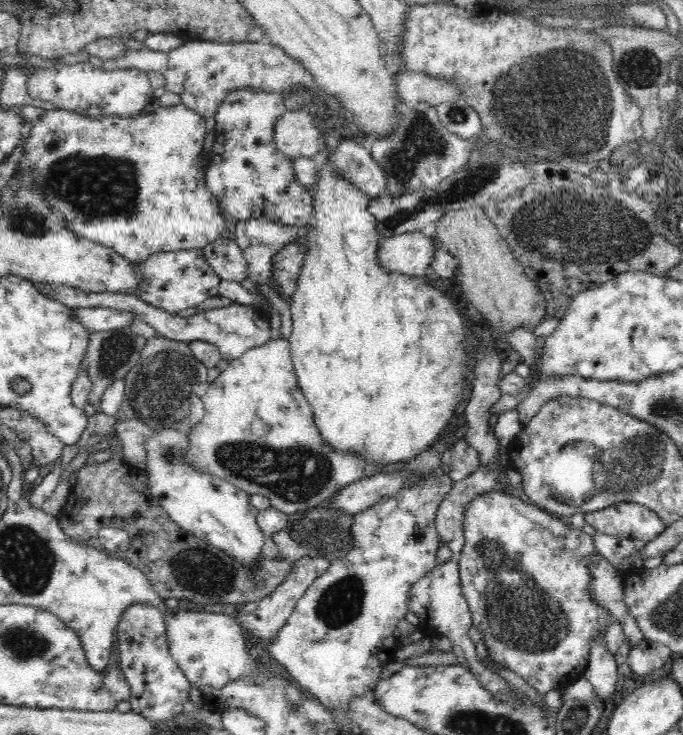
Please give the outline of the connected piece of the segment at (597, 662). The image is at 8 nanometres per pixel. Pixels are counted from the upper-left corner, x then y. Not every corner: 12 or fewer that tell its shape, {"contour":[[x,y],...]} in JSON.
{"contour":[[605,635],[590,645],[585,678],[593,696],[614,694],[618,665]]}

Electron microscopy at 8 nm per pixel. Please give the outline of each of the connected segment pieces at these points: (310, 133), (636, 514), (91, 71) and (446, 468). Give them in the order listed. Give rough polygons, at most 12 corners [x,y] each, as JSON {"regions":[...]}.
{"regions":[[[308,110],[280,115],[274,140],[291,159],[314,158],[326,148]],[[619,502],[585,521],[624,539],[652,542],[666,526],[657,514]],[[85,58],[31,69],[28,95],[89,117],[131,117],[155,98],[148,73]],[[461,440],[443,452],[441,471],[455,483],[479,466],[479,452]]]}

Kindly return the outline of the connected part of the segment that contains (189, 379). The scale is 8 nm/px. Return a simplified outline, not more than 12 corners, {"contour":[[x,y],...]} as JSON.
{"contour":[[149,338],[117,420],[151,433],[190,415],[208,367],[187,342]]}

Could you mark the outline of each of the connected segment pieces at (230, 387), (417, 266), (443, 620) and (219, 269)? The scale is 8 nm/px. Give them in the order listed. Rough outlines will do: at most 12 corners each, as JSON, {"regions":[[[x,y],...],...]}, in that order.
{"regions":[[[283,336],[201,399],[188,463],[294,514],[390,470],[320,436]],[[421,231],[380,241],[388,272],[424,277],[435,242]],[[459,561],[409,590],[418,635],[441,634],[458,662],[500,701],[510,686],[478,659]],[[228,235],[202,249],[206,262],[224,280],[249,277],[246,257]]]}

